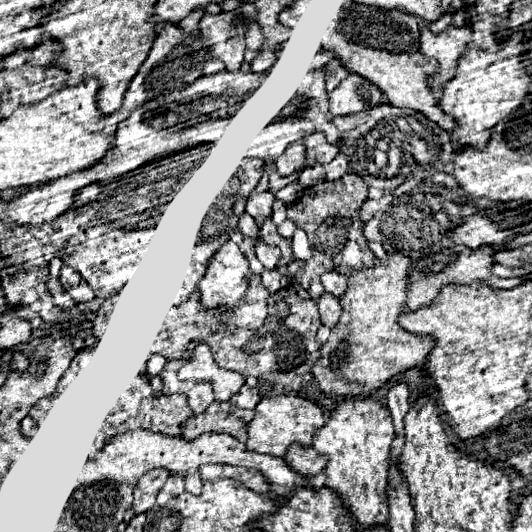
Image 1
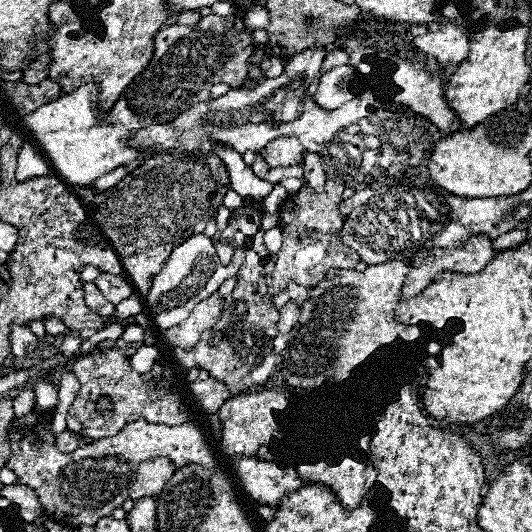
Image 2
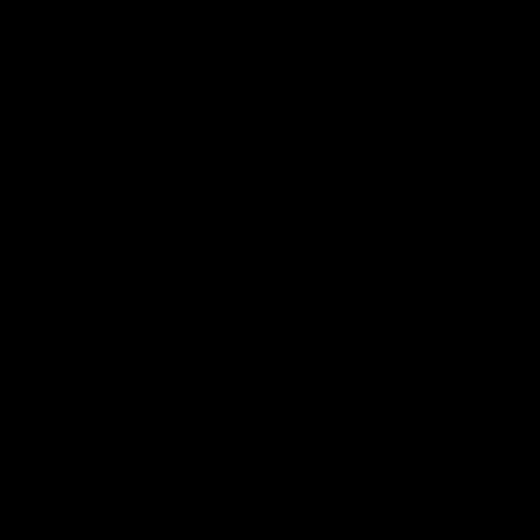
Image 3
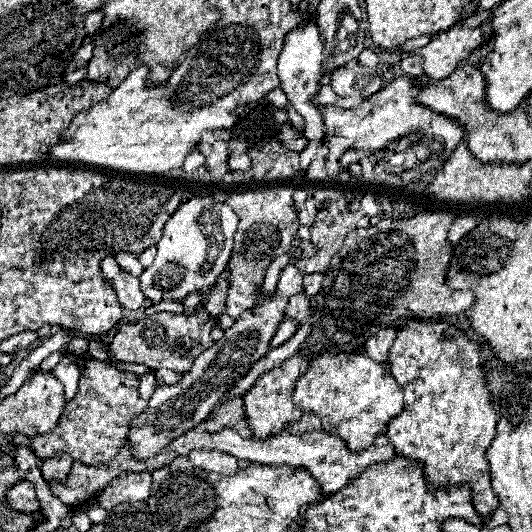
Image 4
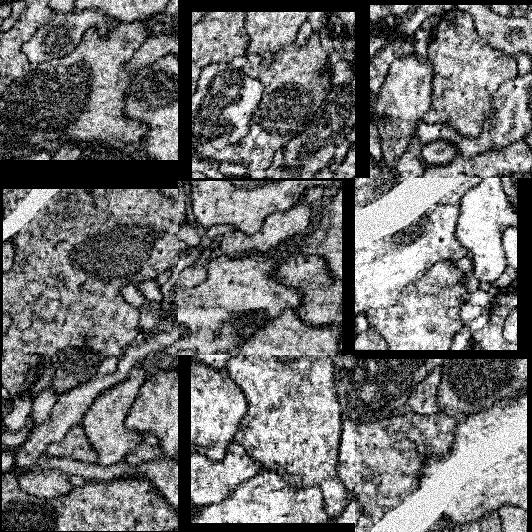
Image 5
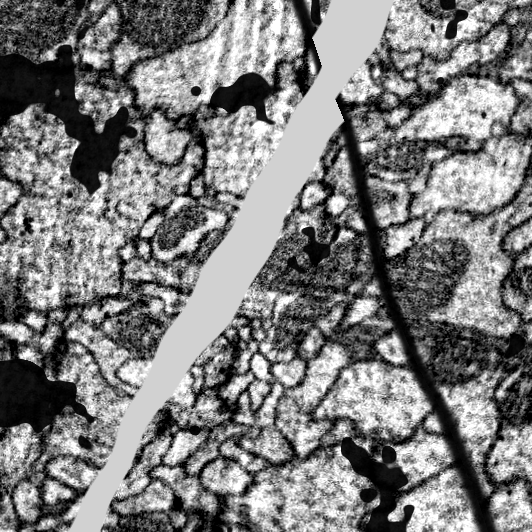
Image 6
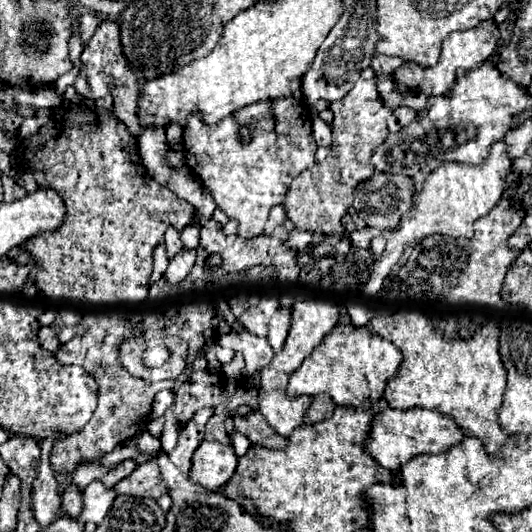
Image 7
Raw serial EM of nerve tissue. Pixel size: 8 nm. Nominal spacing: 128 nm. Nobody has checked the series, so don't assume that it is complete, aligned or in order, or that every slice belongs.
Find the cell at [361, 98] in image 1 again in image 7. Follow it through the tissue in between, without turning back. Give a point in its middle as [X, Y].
[348, 50]

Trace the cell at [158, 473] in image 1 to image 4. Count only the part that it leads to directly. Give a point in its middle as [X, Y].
[128, 487]

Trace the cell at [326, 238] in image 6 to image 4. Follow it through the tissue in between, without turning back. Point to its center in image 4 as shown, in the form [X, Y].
[265, 201]

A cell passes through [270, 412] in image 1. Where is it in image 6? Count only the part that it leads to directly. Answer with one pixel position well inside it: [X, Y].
[294, 421]

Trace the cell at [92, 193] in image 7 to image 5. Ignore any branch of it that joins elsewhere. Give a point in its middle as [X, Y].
[72, 257]

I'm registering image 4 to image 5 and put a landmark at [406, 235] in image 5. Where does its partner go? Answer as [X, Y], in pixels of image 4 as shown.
[234, 65]

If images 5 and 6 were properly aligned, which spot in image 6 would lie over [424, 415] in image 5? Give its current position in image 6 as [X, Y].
[89, 58]

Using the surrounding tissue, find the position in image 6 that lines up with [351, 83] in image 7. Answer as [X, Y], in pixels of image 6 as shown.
[361, 86]

